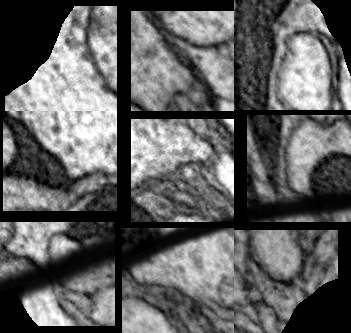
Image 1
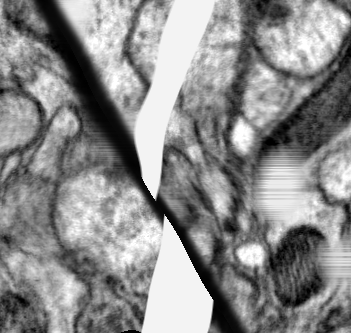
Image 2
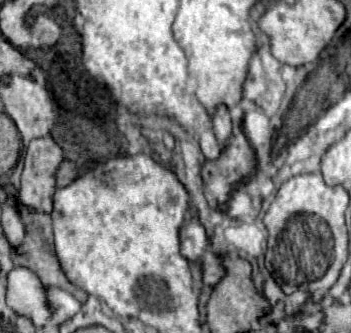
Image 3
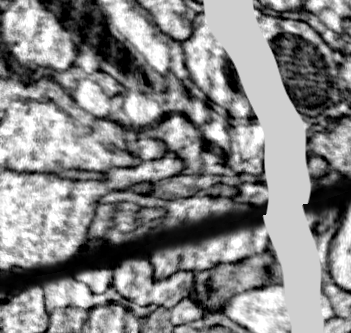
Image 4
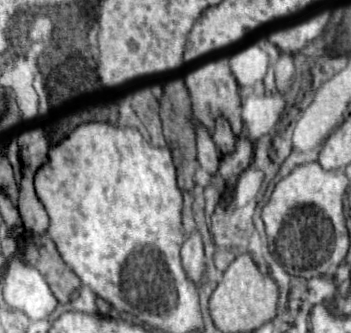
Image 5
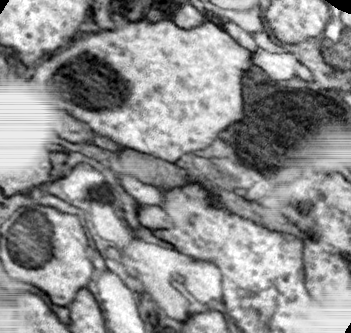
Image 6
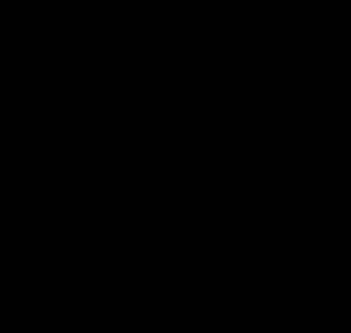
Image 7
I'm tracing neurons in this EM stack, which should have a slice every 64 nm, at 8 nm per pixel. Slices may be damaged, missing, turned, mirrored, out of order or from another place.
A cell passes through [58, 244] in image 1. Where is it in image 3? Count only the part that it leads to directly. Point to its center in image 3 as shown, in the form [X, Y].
[44, 155]

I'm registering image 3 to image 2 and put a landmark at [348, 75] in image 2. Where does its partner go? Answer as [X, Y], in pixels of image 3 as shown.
[337, 62]

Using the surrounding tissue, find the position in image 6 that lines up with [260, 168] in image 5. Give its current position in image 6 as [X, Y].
[115, 235]

